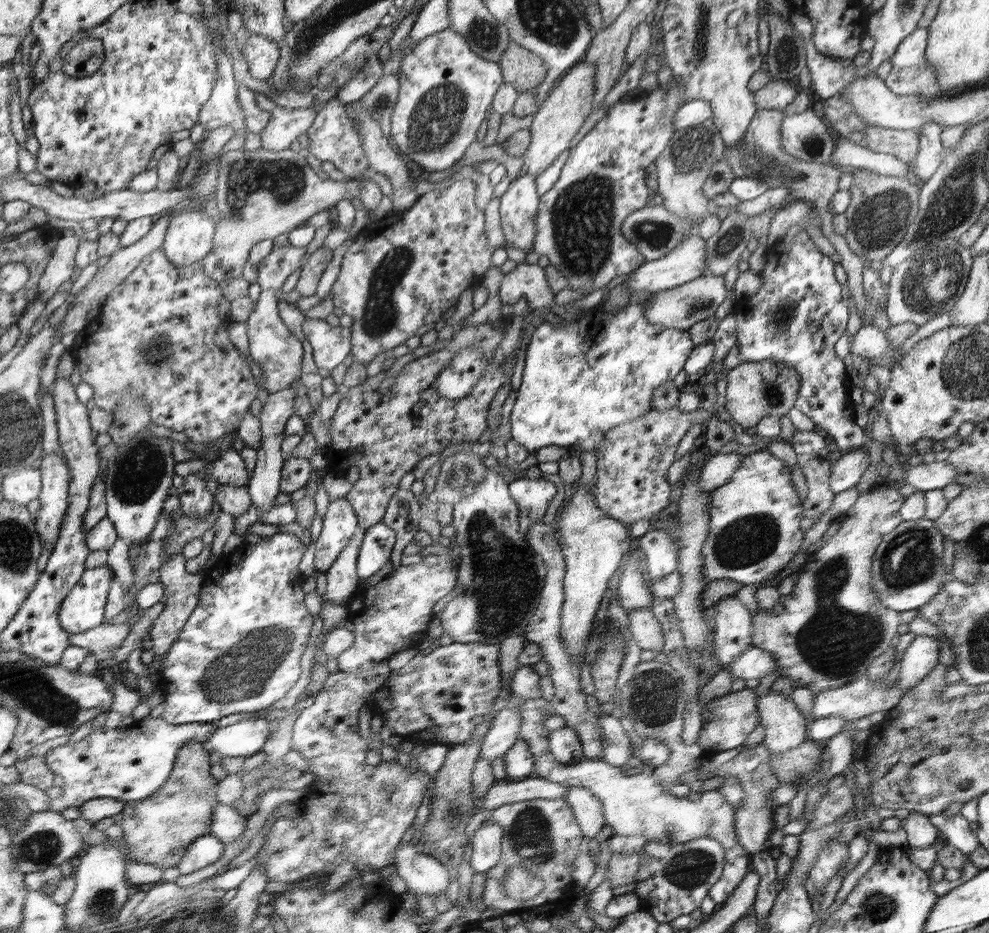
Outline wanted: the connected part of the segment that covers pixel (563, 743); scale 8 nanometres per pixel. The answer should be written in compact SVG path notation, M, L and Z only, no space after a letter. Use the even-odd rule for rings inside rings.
M569 726L550 731L548 740L550 754L555 757L556 762L563 766L577 766L585 763L578 734Z

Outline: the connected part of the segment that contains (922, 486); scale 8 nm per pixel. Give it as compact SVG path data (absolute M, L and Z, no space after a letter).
M933 461L910 467L904 475L906 484L915 486L918 491L943 489L956 480L957 472L951 464L946 461Z

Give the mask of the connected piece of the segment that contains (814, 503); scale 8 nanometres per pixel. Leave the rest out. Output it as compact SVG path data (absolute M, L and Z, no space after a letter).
M797 429L791 445L796 452L797 466L802 470L808 486L803 514L816 522L824 512L829 511L835 495L830 488L832 445L828 437Z

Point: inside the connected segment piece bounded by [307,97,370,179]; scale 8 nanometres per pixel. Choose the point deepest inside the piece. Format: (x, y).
(332, 138)

